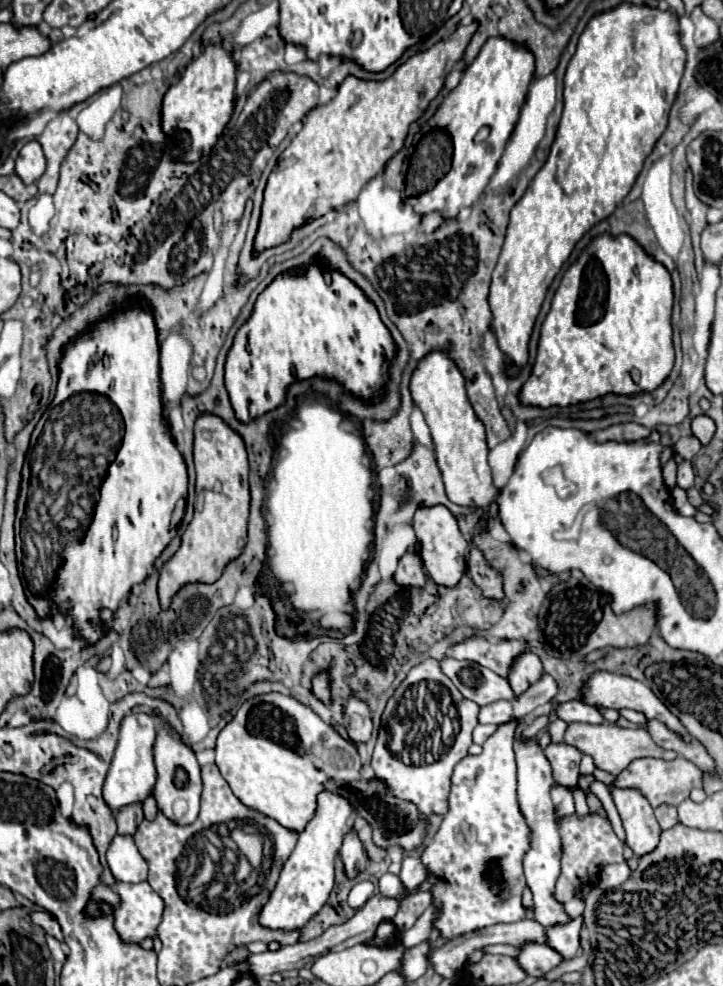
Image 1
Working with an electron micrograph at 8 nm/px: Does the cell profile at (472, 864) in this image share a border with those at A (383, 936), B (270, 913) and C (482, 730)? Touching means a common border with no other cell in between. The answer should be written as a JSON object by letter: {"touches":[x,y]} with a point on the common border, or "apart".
{"A":"apart","B":"apart","C":{"touches":[490,735]}}

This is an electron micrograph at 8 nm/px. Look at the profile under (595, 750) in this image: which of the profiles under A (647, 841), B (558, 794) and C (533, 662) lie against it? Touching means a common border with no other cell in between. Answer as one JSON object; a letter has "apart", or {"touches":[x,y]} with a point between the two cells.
{"A":{"touches":[605,770]},"B":"apart","C":"apart"}

